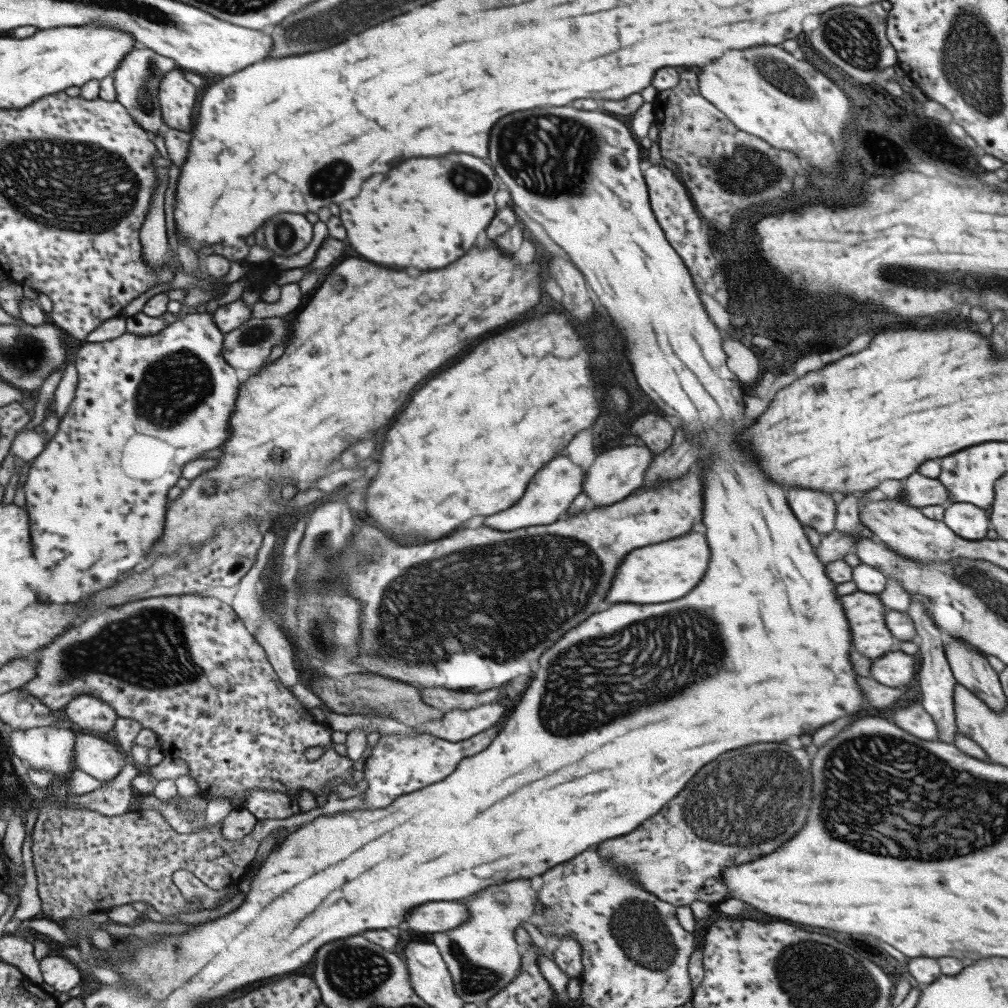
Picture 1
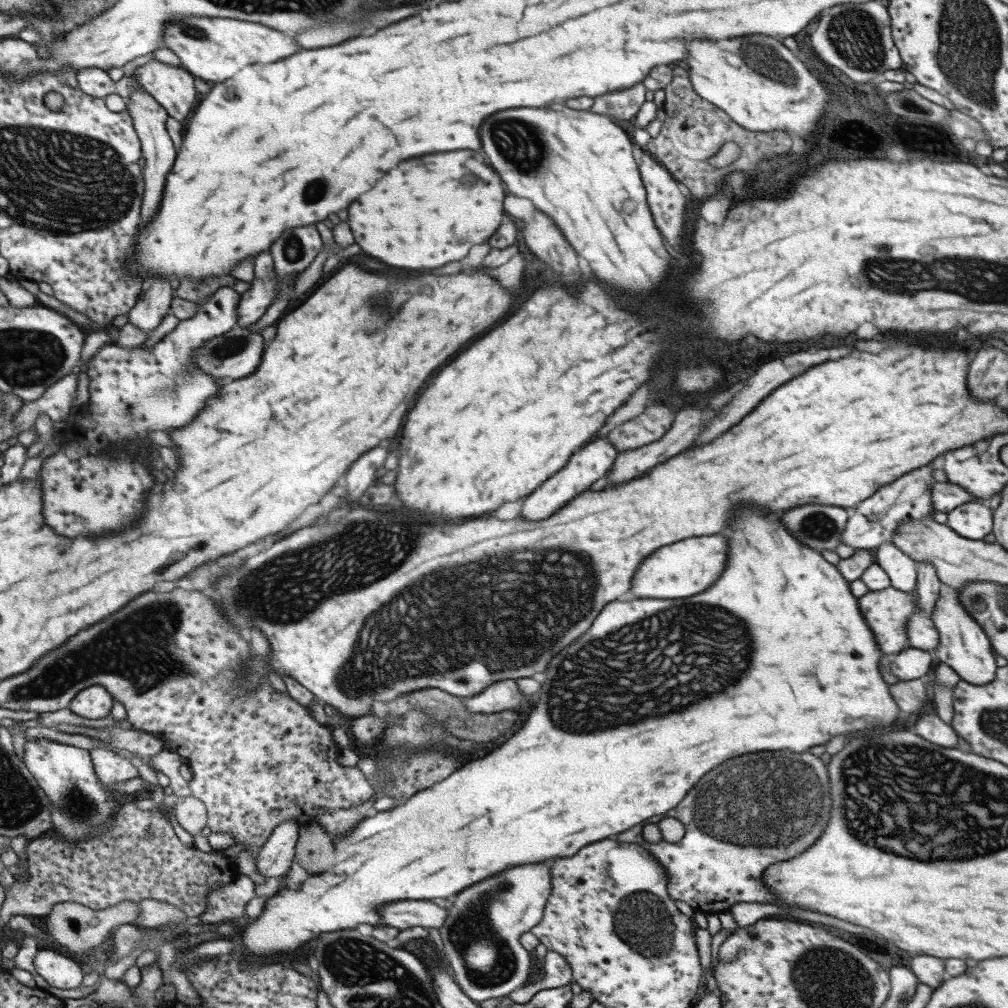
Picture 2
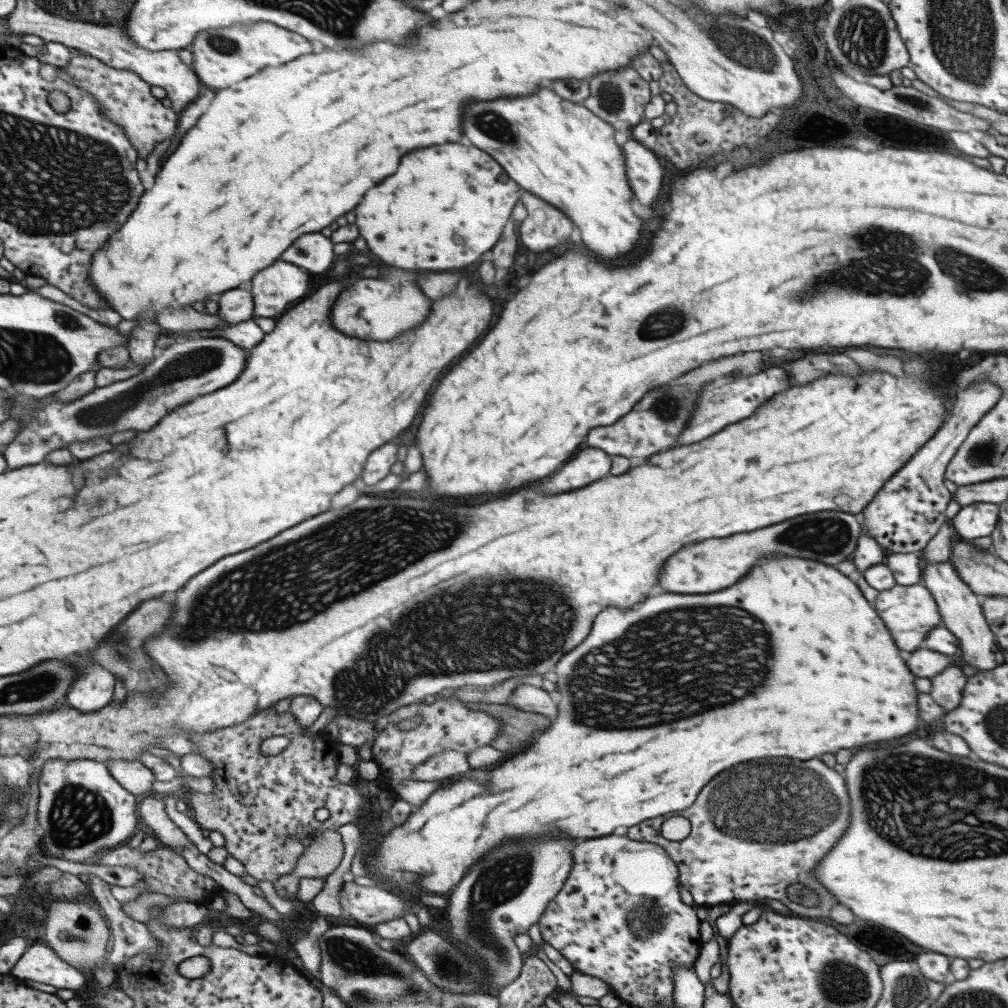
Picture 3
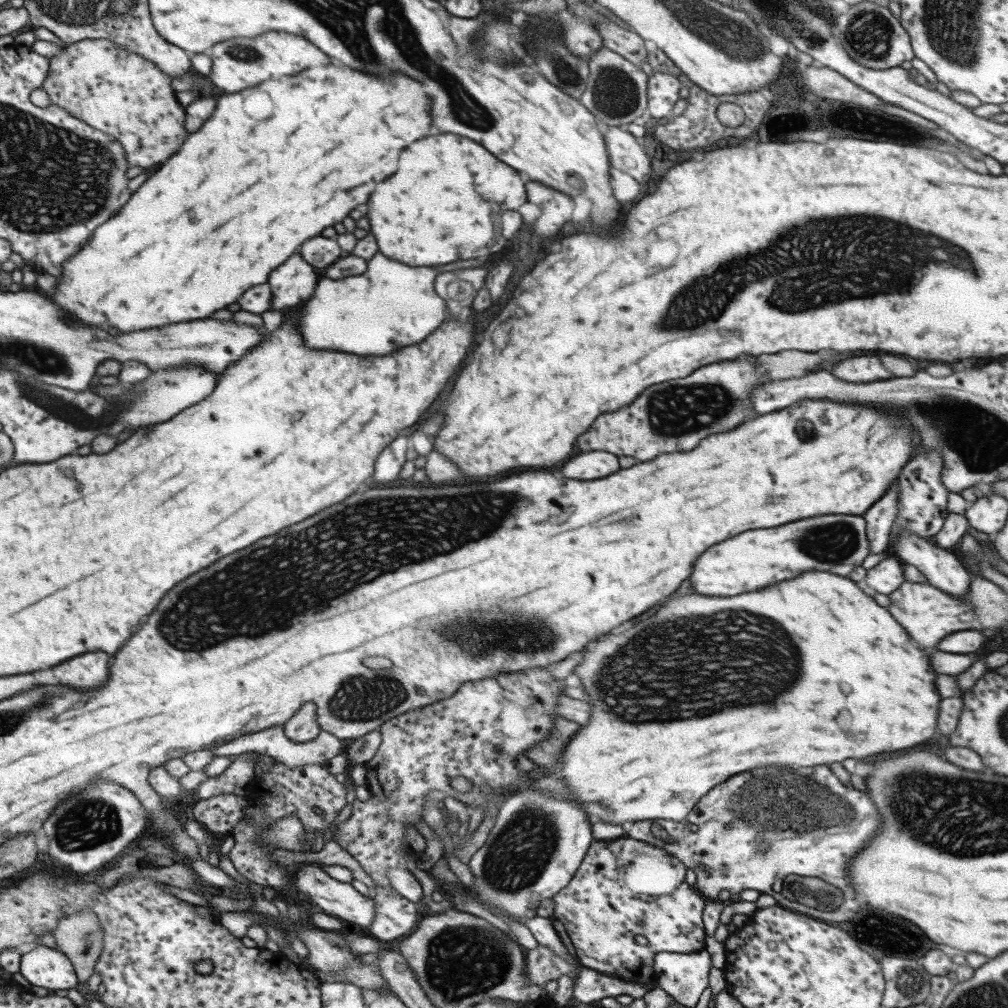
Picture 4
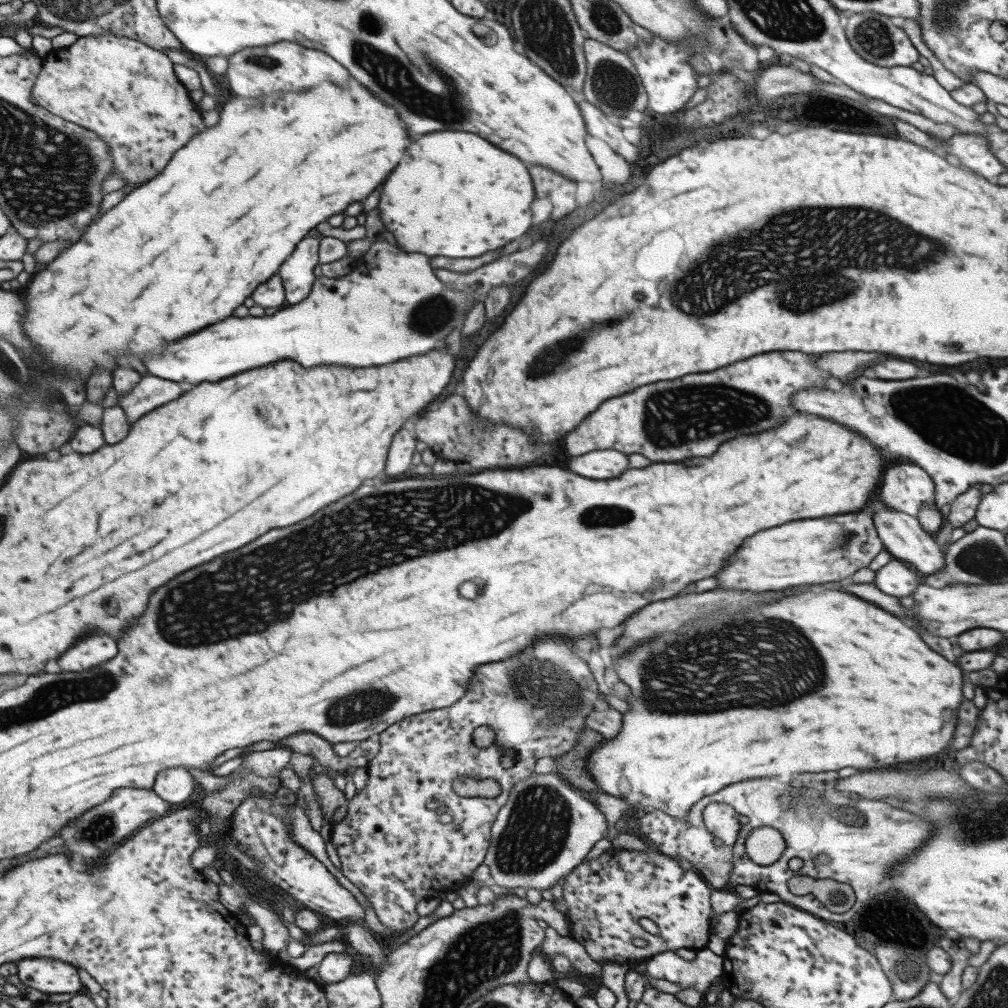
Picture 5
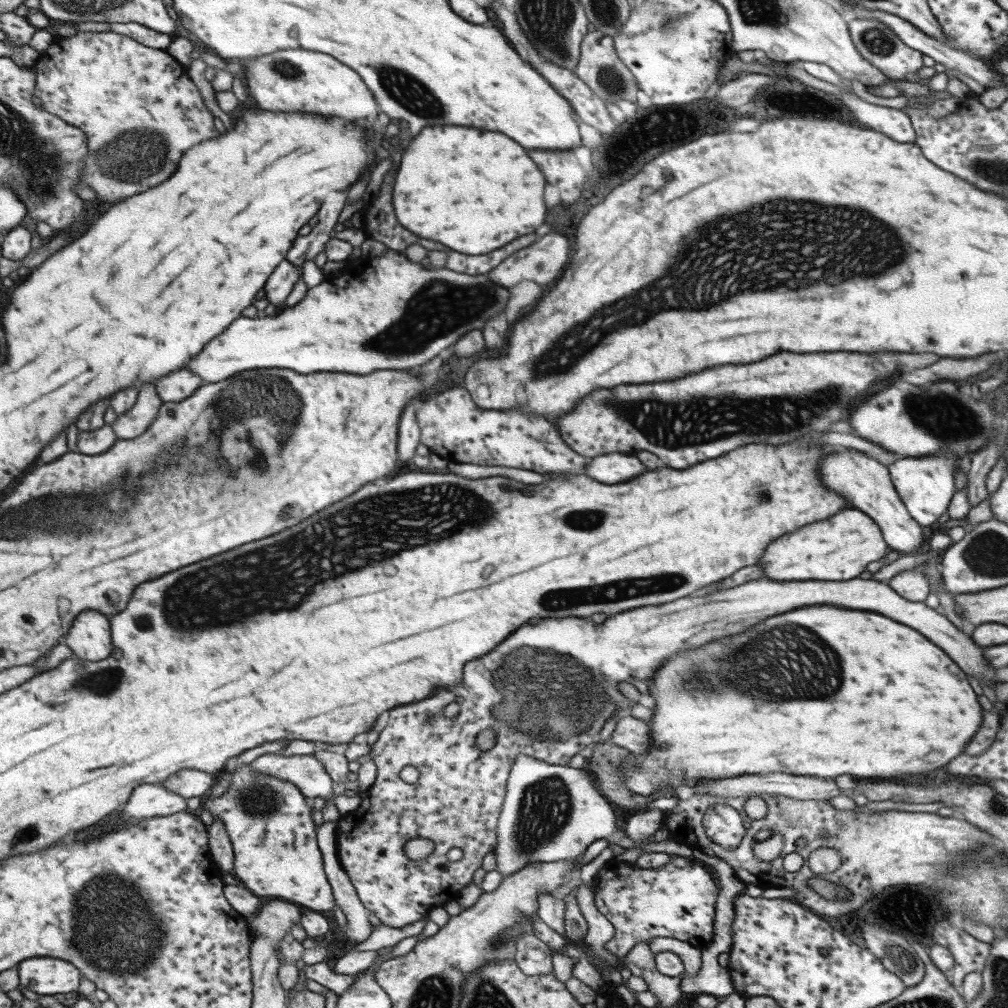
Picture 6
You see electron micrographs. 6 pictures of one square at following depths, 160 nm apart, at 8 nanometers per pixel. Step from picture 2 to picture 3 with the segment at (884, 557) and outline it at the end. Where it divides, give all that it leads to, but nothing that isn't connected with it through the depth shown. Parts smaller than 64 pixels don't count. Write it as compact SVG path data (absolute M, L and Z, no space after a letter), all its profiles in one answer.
M886 552L885 566L892 572L895 585L911 586L921 583L921 558L918 553L899 554Z

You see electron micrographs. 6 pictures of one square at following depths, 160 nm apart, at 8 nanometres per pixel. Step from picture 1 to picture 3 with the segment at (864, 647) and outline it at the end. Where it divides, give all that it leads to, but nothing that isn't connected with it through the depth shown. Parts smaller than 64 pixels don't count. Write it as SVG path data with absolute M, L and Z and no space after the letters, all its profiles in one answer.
M921 583L911 584L911 586L894 585L887 590L878 591L873 608L887 627L897 648L907 650L907 652L917 650L927 633L942 624L936 602Z

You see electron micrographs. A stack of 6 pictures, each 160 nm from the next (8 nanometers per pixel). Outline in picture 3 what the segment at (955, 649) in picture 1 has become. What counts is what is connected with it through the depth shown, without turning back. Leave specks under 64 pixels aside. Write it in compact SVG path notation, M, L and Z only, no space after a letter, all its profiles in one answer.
M947 561L938 563L921 564L921 585L925 587L933 597L933 600L938 606L939 614L942 618L941 626L948 628L949 632L955 635L958 640L959 652L953 657L961 662L961 665L975 666L979 671L988 671L1003 663L1003 651L995 646L993 633L989 630L988 624L983 616L983 611L980 605L979 597L969 587L966 587L964 582L959 580L958 574L954 571L953 565Z

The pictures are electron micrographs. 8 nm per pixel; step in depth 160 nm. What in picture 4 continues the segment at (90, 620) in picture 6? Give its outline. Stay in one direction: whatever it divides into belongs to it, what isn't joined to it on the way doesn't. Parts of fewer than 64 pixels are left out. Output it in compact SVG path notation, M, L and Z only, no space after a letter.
M103 651L88 652L76 656L53 668L54 676L74 690L93 691L107 683L109 655Z

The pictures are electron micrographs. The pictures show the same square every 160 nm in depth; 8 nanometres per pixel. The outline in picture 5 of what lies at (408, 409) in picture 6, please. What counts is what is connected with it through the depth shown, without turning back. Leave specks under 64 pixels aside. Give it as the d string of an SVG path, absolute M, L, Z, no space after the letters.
M399 429L393 435L384 466L384 473L387 476L397 476L407 472L411 466L411 456L415 451L416 438L411 436L409 431Z

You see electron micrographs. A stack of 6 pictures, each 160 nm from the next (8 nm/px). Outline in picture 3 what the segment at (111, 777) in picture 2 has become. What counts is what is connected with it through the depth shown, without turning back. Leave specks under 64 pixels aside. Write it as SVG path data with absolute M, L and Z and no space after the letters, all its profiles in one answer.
M108 760L106 767L112 777L129 793L137 795L152 788L152 769L137 760Z

